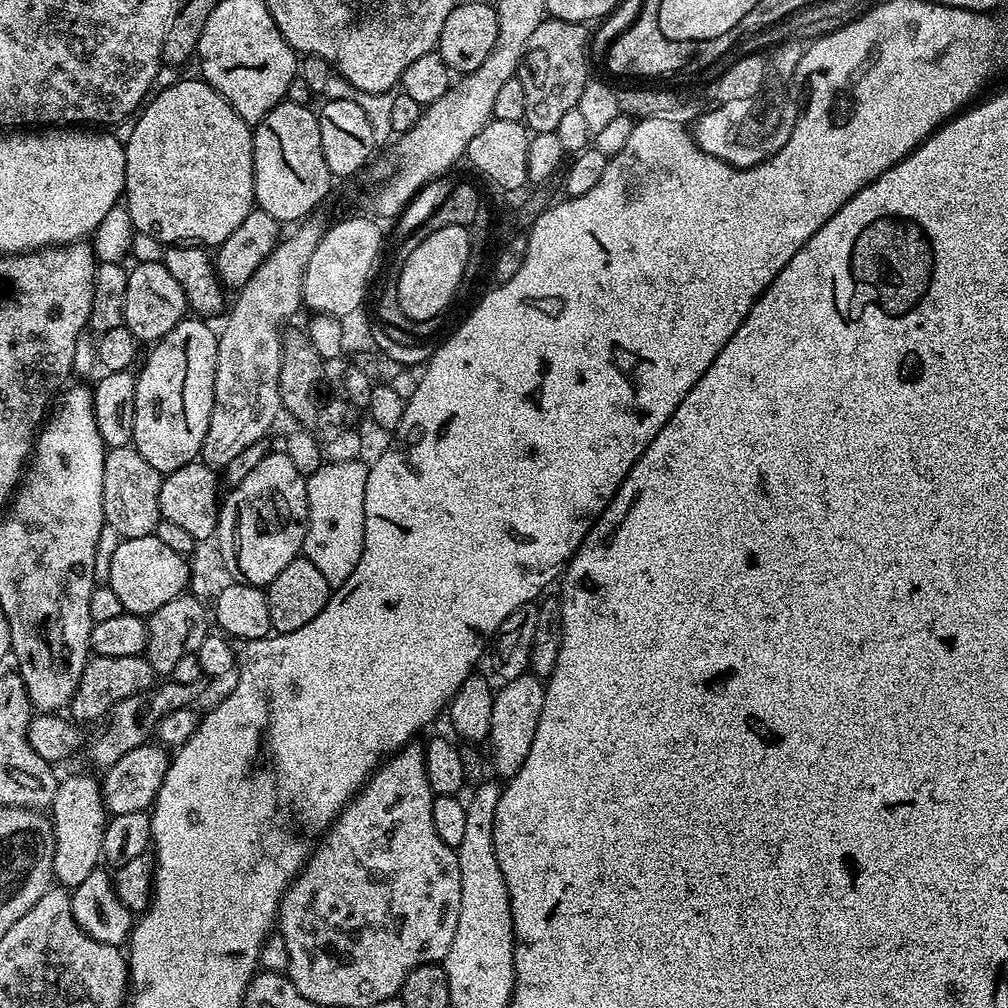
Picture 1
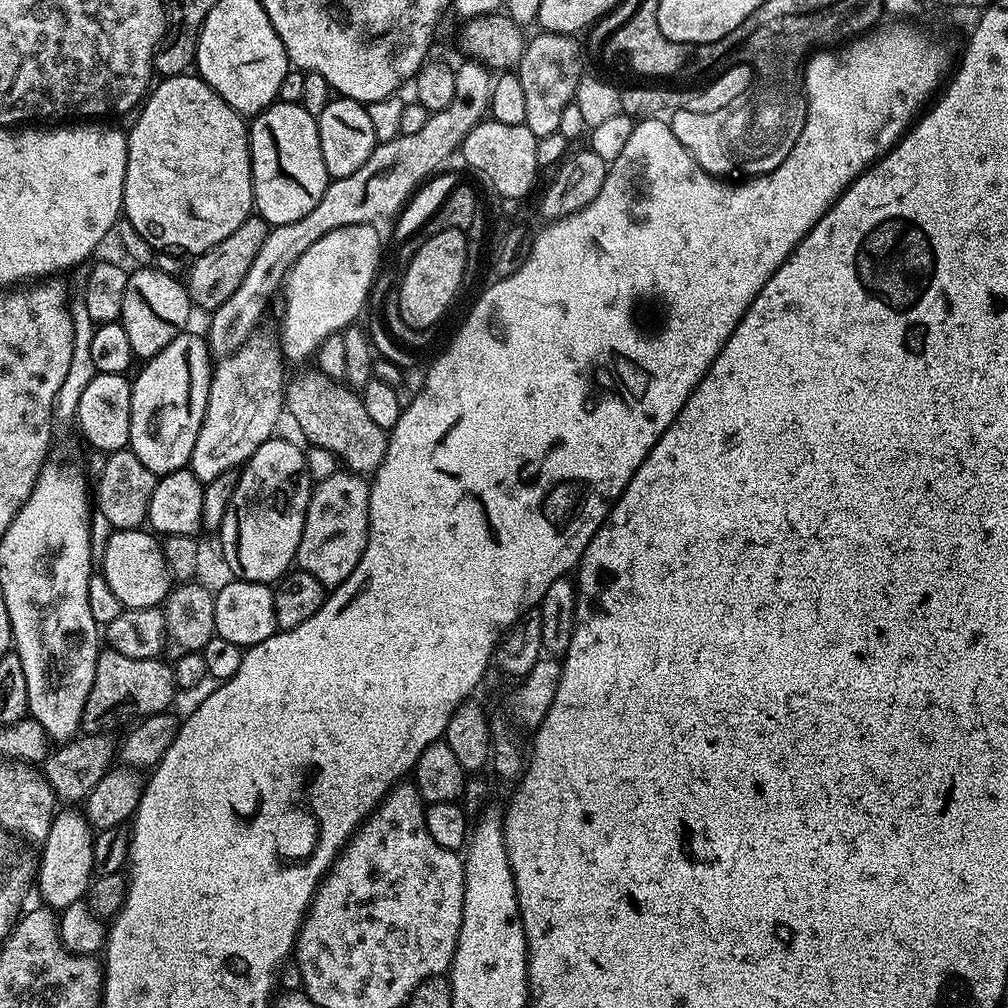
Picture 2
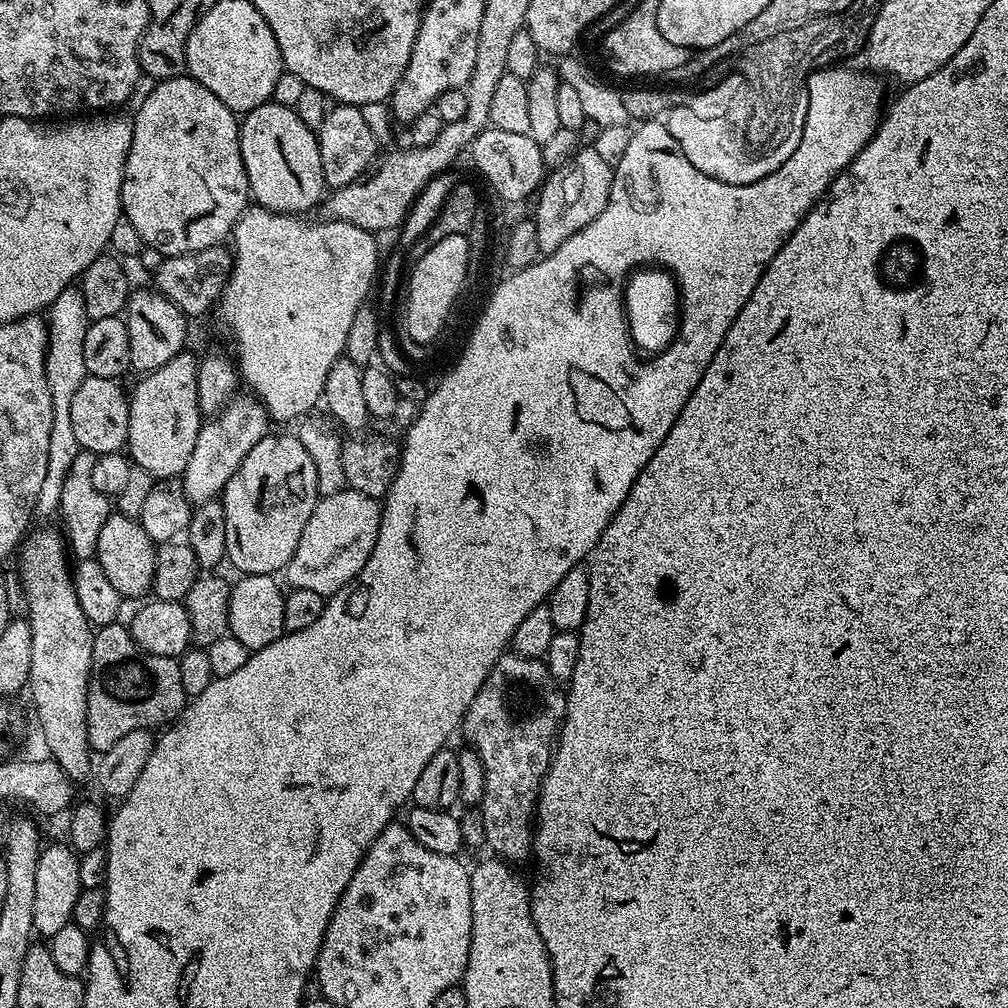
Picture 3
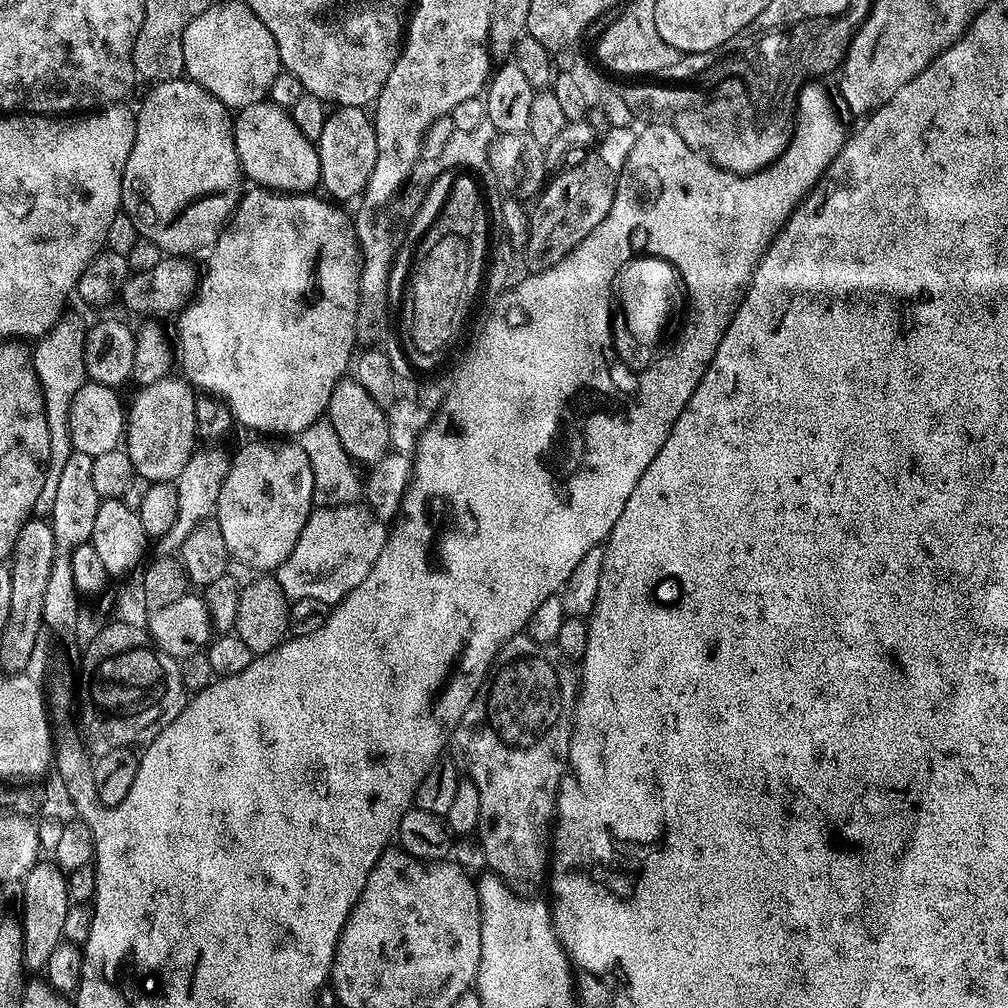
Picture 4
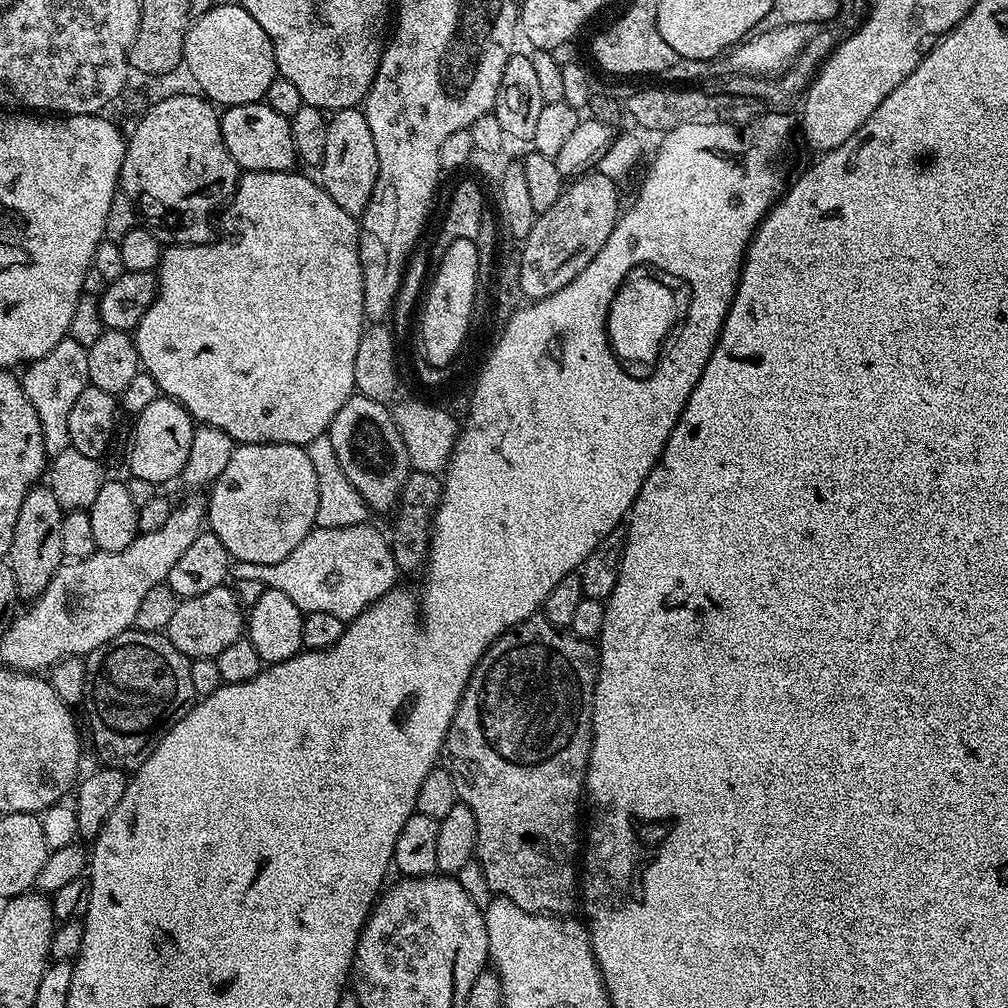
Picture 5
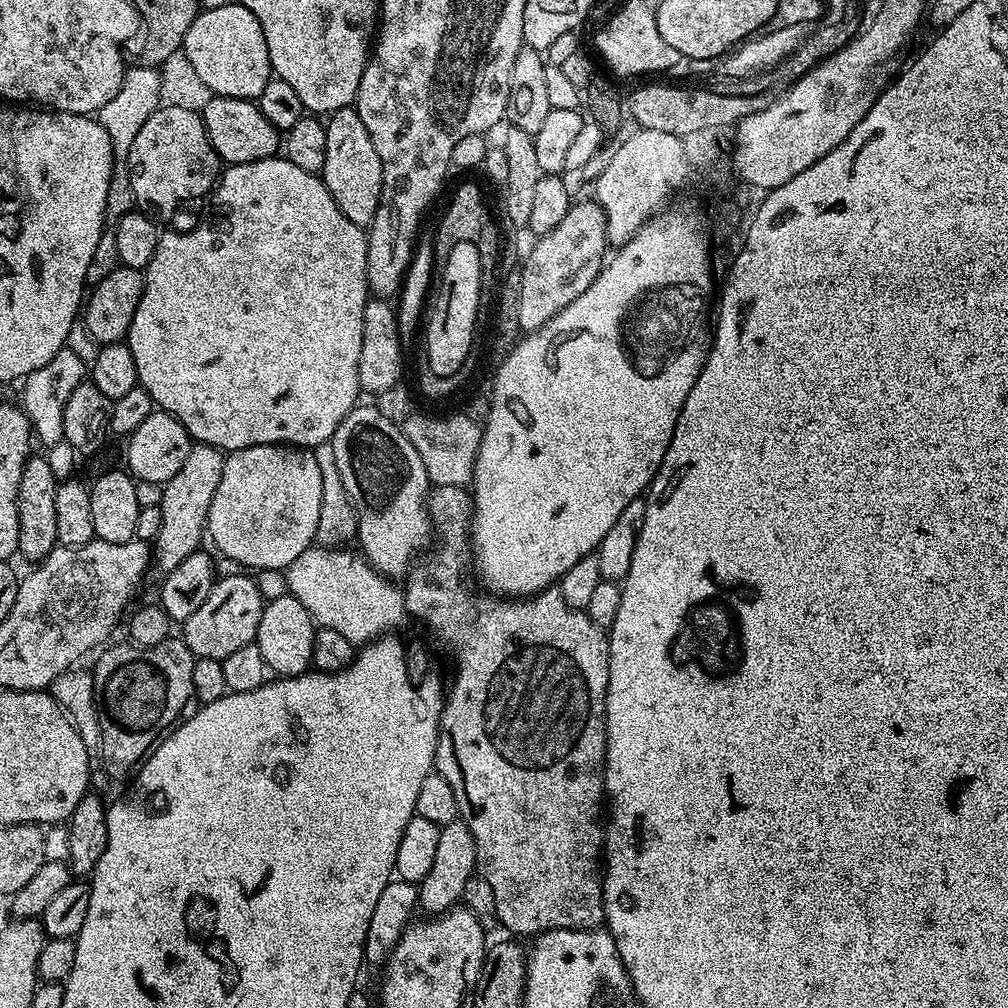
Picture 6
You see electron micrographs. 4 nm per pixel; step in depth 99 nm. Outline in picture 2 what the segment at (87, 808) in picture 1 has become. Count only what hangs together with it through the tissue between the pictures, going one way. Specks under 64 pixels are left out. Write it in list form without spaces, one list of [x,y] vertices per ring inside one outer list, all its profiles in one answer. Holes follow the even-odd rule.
[[[57,811],[52,825],[42,842],[40,854],[40,896],[45,905],[52,910],[63,910],[71,904],[81,903],[87,892],[92,874],[93,829],[87,819],[76,812]]]

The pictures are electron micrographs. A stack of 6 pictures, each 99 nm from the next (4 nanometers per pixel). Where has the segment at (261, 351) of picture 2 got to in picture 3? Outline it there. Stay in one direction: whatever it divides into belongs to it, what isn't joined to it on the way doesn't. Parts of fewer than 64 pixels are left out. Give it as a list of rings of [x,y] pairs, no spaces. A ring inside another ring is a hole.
[[[247,395],[233,396],[217,416],[205,419],[200,425],[198,442],[194,442],[194,451],[190,454],[190,462],[186,462],[182,477],[188,500],[193,506],[217,499],[223,493],[226,482],[230,482],[234,470],[242,466],[242,458],[246,458],[246,454],[250,454],[250,450],[258,446],[263,436],[269,435],[268,412],[255,395]]]

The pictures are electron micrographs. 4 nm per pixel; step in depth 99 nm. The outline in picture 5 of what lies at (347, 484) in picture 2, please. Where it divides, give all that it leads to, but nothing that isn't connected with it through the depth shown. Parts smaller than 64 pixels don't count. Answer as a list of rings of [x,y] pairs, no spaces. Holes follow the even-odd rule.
[[[372,522],[351,524],[350,526],[338,526],[337,528],[313,527],[312,531],[282,558],[277,564],[255,564],[254,562],[235,561],[230,568],[231,575],[237,581],[242,579],[260,579],[265,581],[267,587],[274,590],[282,590],[294,606],[302,613],[321,612],[322,614],[334,614],[334,618],[342,621],[350,621],[358,614],[362,614],[378,598],[382,598],[393,588],[397,587],[398,569],[394,562],[392,546],[387,535],[384,536],[372,525]]]

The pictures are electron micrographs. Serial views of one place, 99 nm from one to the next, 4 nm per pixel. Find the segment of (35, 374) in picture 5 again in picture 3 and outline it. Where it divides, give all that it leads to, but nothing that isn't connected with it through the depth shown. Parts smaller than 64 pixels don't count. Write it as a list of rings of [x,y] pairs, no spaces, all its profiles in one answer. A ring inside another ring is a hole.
[[[74,284],[68,285],[61,294],[58,294],[55,302],[49,305],[49,314],[50,318],[48,317],[46,322],[48,326],[46,376],[47,384],[50,386],[52,420],[47,472],[45,481],[42,482],[42,491],[38,494],[38,501],[33,508],[33,517],[38,520],[57,515],[65,476],[70,470],[74,458],[81,451],[80,443],[74,435],[74,426],[71,425],[70,405],[75,391],[87,376],[83,343],[86,340],[86,330],[91,324],[91,320],[86,314],[86,302],[83,301],[79,287]]]

